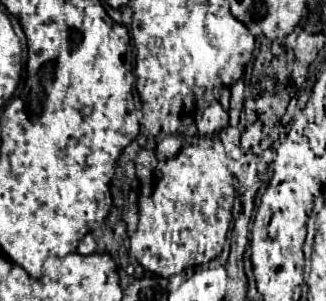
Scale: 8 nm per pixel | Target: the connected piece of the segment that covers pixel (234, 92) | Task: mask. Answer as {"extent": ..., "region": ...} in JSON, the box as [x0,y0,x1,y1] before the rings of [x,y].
{"extent":[230,81,244,115],"region":[[[244,81],[230,85],[230,115],[238,115],[244,107]]]}

